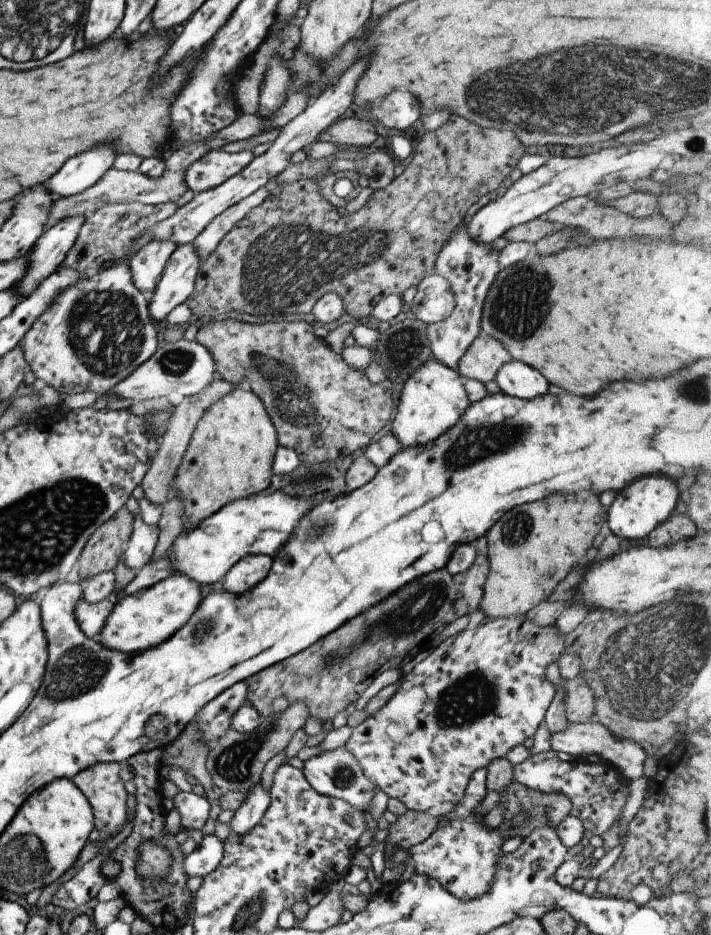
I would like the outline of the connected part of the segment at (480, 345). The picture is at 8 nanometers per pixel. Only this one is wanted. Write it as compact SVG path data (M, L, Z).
M481 333L470 344L466 354L458 362L458 372L463 379L472 379L487 384L496 380L500 366L512 362L512 354L502 342Z

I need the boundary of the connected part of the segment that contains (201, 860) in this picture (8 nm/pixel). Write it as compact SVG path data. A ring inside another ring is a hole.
M204 834L200 844L184 859L184 870L190 876L208 876L223 857L223 842L215 834Z

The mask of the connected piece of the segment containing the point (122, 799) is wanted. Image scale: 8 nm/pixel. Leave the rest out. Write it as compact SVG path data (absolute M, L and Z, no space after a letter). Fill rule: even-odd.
M102 762L72 778L88 798L94 810L94 826L102 837L116 835L126 820L128 792L119 777L122 769L121 762Z

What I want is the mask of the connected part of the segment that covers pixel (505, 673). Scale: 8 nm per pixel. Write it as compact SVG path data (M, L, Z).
M525 616L487 618L478 628L464 629L457 635L442 640L428 657L418 663L410 673L401 677L396 694L378 712L354 727L352 736L345 743L346 750L350 750L354 754L354 758L360 762L366 778L370 778L378 786L378 791L388 794L390 798L398 799L404 806L407 806L408 810L418 810L430 814L434 818L442 818L442 816L446 818L462 802L471 776L476 770L487 767L494 760L504 758L514 746L523 744L526 738L533 737L538 730L540 722L544 720L546 711L556 696L554 684L546 678L546 668L552 662L558 663L558 660L564 655L564 640L565 635L558 630L558 627L536 626Z

